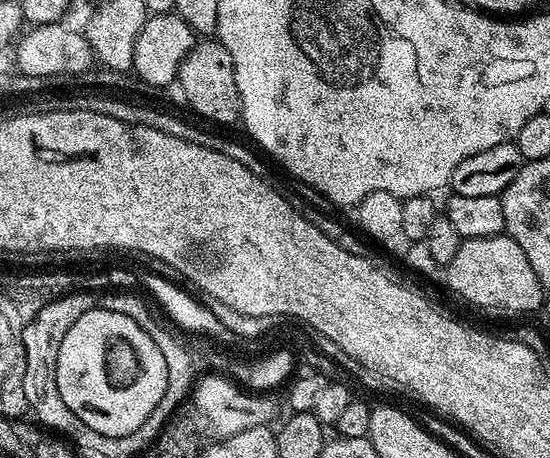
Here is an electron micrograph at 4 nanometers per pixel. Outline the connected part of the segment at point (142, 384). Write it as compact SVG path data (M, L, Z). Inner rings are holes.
M95 306L78 318L67 331L66 338L62 339L58 351L57 380L61 394L59 403L68 407L81 425L106 436L128 436L153 413L154 406L166 391L166 358L162 358L162 350L154 346L154 338L150 338L150 334L146 334L134 318Z

